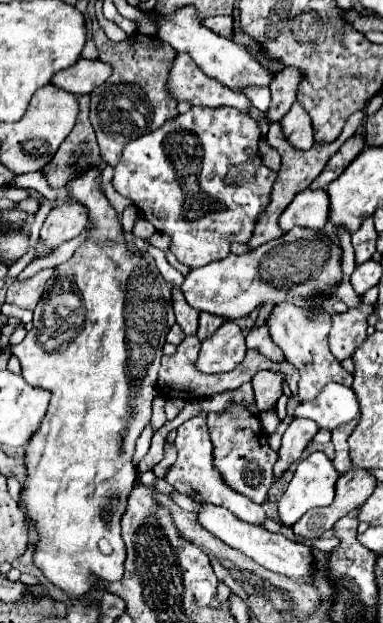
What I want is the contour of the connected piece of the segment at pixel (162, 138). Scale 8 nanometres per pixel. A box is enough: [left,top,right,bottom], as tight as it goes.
[112,108,278,268]

